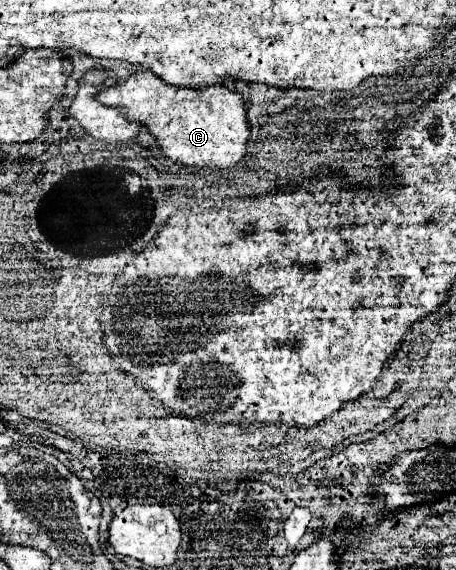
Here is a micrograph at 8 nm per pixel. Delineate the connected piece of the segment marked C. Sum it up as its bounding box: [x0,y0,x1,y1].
[99,69,251,169]

